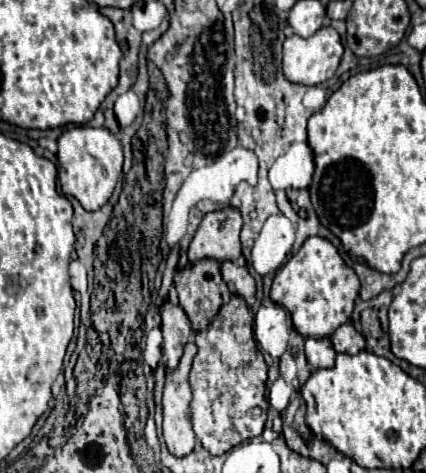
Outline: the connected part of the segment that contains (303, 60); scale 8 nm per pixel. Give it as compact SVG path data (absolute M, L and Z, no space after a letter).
M321 27L315 35L303 39L299 35L291 35L283 43L283 75L291 83L299 85L319 85L331 79L339 67L343 55L343 45L339 33L333 27Z

